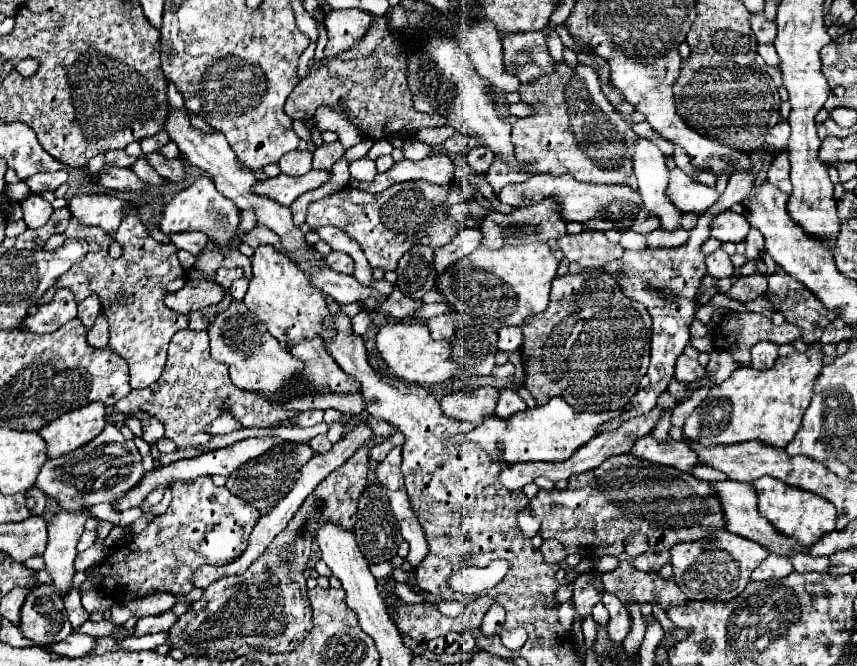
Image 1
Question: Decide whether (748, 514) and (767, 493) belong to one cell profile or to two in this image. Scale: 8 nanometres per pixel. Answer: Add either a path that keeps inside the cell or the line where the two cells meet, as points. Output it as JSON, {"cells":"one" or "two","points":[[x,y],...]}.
{"cells":"two","points":[[753,483],[753,488],[757,493],[760,515],[769,519],[769,522],[781,534],[794,538],[797,542],[809,548]]}

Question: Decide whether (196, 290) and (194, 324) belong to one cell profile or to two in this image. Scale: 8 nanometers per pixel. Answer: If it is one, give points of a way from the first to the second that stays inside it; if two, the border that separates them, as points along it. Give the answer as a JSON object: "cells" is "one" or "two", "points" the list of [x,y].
{"cells":"two","points":[[188,314],[192,313],[193,311],[202,310],[206,307],[216,306],[217,304],[221,303],[226,295],[226,290]]}

